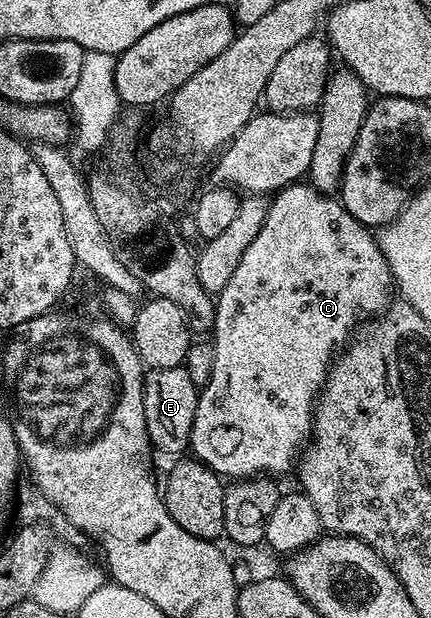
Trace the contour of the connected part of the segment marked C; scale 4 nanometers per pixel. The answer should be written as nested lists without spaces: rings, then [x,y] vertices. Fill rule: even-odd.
[[[307,181],[290,183],[283,190],[274,192],[273,198],[267,205],[265,225],[261,225],[261,231],[257,233],[257,237],[253,237],[249,249],[245,249],[237,269],[233,269],[233,277],[229,277],[229,285],[225,285],[225,289],[221,289],[215,299],[213,373],[209,373],[209,381],[199,392],[197,413],[193,417],[191,430],[190,454],[227,481],[263,476],[280,477],[279,475],[285,474],[290,467],[292,470],[297,456],[304,450],[305,444],[313,434],[315,408],[319,392],[327,382],[327,372],[331,370],[337,355],[335,346],[338,343],[346,344],[352,338],[356,330],[355,322],[362,315],[374,316],[376,313],[386,312],[393,302],[391,291],[393,295],[391,269],[387,264],[385,253],[381,253],[378,238],[373,234],[372,228],[366,227],[364,223],[357,221],[357,217],[353,217],[353,213],[346,211],[338,198],[317,190]]]

